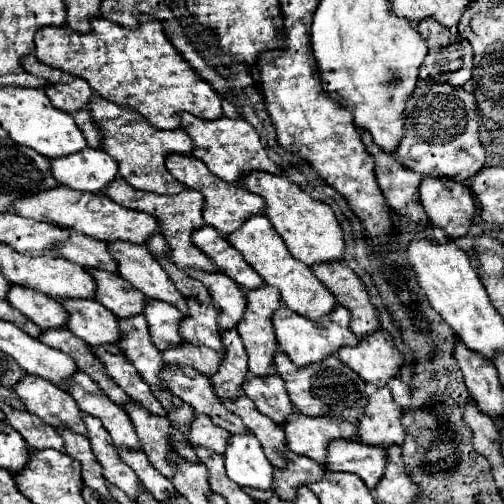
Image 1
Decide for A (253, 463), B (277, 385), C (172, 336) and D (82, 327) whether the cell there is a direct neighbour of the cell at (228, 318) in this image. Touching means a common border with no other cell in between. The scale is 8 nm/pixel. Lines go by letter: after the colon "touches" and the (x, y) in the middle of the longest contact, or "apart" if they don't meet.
A: apart
B: apart
C: apart
D: apart

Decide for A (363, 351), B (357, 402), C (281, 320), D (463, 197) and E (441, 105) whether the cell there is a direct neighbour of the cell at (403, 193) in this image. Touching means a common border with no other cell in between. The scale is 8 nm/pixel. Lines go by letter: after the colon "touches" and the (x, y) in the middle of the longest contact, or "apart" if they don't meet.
A: apart
B: apart
C: apart
D: touches (420, 203)
E: touches (407, 167)

